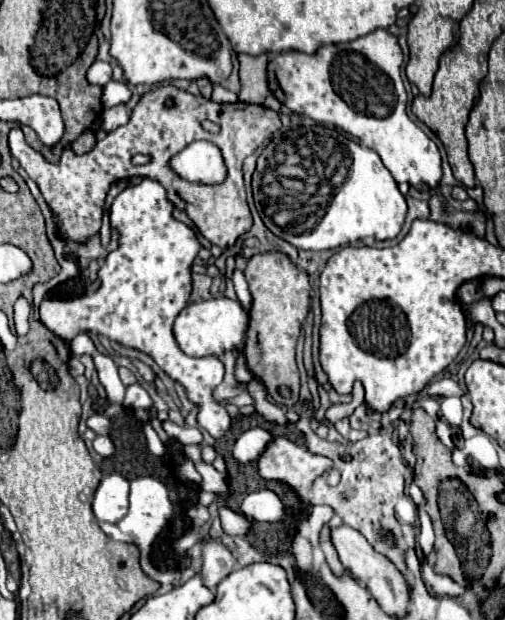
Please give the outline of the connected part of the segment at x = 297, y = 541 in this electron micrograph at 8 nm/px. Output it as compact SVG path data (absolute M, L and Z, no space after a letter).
M299 531L293 537L293 549L291 551L293 551L295 559L297 559L297 567L301 571L311 571L311 545L309 545L307 539L303 539L299 535Z

